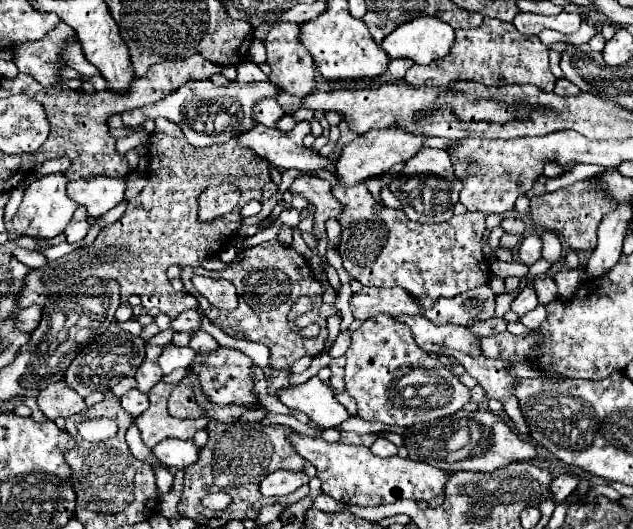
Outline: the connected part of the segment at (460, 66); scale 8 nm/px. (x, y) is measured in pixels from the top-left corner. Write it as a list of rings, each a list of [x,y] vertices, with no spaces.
[[[485,16],[479,28],[455,32],[455,44],[447,58],[427,66],[413,64],[407,70],[405,80],[409,80],[411,86],[447,86],[455,80],[475,80],[485,86],[535,84],[541,90],[553,92],[557,78],[549,70],[549,48],[541,44],[537,36],[521,34],[513,24]]]

